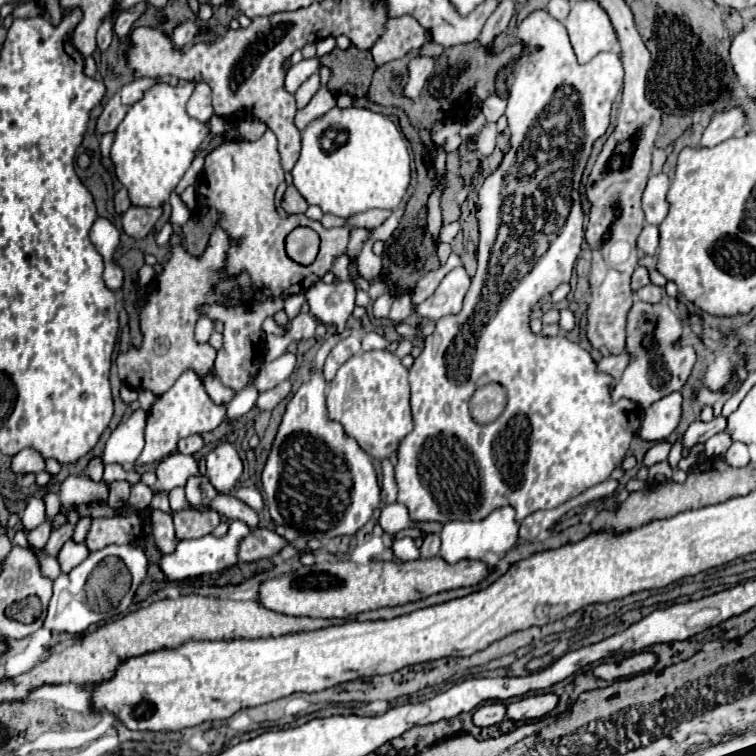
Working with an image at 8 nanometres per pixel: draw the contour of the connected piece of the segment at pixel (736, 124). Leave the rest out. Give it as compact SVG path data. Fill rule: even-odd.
M740 109L716 113L700 139L700 147L714 147L736 135L742 127L744 127L744 113Z

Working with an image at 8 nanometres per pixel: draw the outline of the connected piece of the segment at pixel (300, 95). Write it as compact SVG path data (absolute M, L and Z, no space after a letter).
M314 73L308 81L304 81L302 85L300 85L300 89L296 91L296 105L298 105L298 109L304 109L308 103L310 103L310 99L316 95L316 91L320 89L320 75L318 73Z

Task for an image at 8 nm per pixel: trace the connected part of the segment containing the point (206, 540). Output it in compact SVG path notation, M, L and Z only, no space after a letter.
M232 521L230 529L226 533L226 537L214 537L214 535L204 535L200 539L182 539L178 541L176 549L172 553L164 553L160 559L160 569L162 573L172 579L172 581L182 581L188 577L198 577L198 575L206 575L206 573L216 573L222 571L226 567L232 567L238 563L238 555L236 555L236 547L242 541L242 537L246 537L250 533L250 527L246 523L240 521Z

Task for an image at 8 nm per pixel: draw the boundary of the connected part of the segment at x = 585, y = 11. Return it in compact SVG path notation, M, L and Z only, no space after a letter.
M596 1L574 3L566 17L566 29L578 63L588 63L602 51L612 51L618 41L606 11Z

